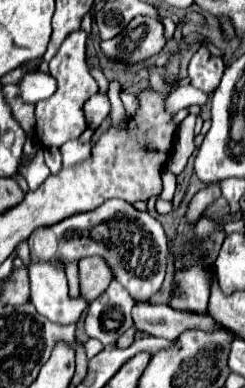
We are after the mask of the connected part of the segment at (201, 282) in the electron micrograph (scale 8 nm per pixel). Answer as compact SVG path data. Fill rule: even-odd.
M188 267L182 271L174 271L174 283L168 305L180 311L204 313L208 305L210 281L212 273L206 267Z

